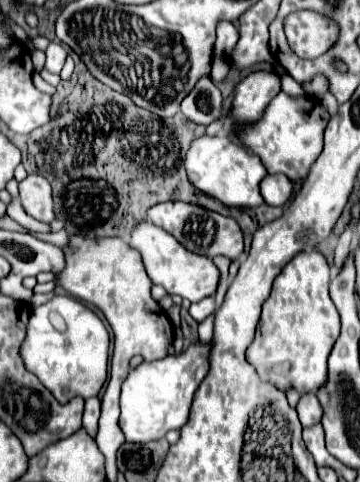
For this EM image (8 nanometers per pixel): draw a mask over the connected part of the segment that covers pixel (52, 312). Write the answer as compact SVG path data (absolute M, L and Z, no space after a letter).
M56 295L52 301L32 309L20 355L28 371L32 371L60 403L68 403L76 395L88 399L100 393L108 373L108 345L110 335L92 309L70 295Z

